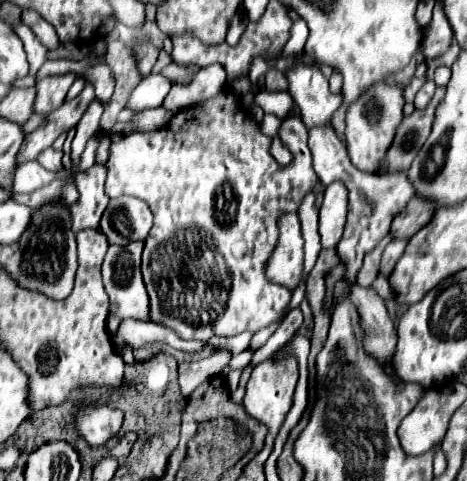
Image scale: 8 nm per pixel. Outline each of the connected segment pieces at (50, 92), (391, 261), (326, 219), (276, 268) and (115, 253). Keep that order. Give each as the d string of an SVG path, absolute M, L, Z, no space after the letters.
M60 75L60 77L44 77L42 81L36 83L36 99L34 99L34 113L48 115L54 109L58 109L70 85L74 83L76 75Z
M395 240L390 242L383 254L380 264L380 274L389 277L392 271L394 270L394 267L402 254L404 253L405 247L407 245L407 240Z
M328 185L324 191L324 201L320 207L320 237L322 249L336 247L336 241L342 237L344 229L344 213L346 213L346 189L344 185Z
M296 213L280 217L280 241L274 249L266 275L272 283L294 289L300 283L304 269L304 239L300 233L300 221Z
M142 241L128 243L124 247L110 245L108 253L102 263L102 279L104 289L110 297L110 305L118 317L134 317L134 319L148 319L148 293L144 289L142 273L140 273L140 255L142 255Z

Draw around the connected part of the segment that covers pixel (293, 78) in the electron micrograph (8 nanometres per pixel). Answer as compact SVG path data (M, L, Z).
M298 55L298 63L288 71L290 95L300 109L306 129L332 125L336 109L342 105L342 93L334 95L328 89L328 79L318 67L308 67Z

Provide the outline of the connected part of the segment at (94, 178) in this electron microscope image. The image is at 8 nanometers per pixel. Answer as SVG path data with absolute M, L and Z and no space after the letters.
M94 165L84 173L76 173L74 181L82 197L76 205L68 205L68 209L72 209L72 229L78 233L88 227L98 227L100 217L108 205L108 197L104 195L106 167Z

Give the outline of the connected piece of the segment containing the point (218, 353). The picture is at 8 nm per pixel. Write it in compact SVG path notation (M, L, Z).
M218 347L210 357L192 363L178 365L178 385L184 397L188 397L202 381L220 373L230 363L230 351L226 347Z

